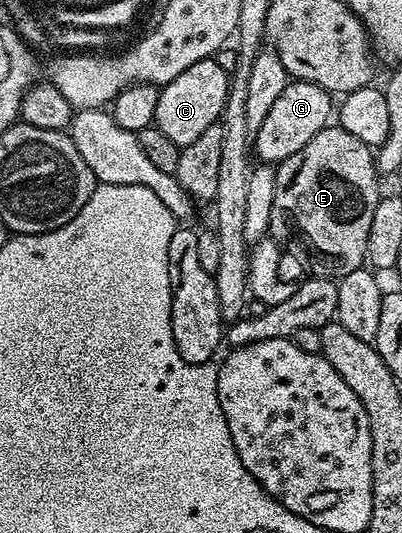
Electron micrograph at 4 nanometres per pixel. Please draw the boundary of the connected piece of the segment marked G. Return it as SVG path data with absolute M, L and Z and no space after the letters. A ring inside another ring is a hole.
M290 81L286 89L282 89L278 101L266 113L266 121L254 132L254 155L260 163L278 165L290 153L298 153L314 133L318 133L322 128L329 126L331 117L334 115L334 99L326 90L313 83L302 83Z

